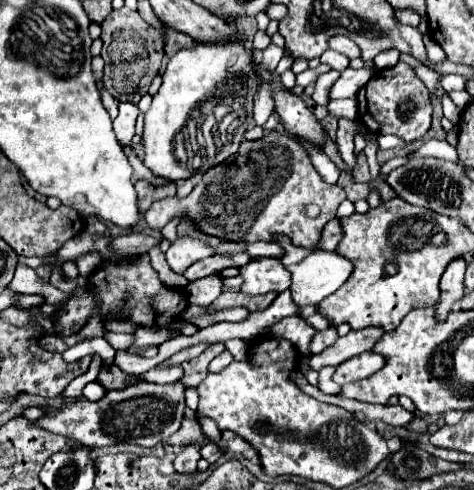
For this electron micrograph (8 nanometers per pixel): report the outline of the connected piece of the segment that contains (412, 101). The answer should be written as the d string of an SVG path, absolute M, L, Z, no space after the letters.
M398 62L392 68L380 70L364 88L358 92L358 120L372 134L396 134L406 142L420 140L432 120L430 92L424 82L414 74L406 62Z

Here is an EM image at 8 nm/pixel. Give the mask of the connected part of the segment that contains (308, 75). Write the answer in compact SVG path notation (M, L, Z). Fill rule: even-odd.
M320 63L320 66L316 66L316 68L308 68L308 70L300 72L300 74L296 74L296 84L302 86L302 88L306 88L308 84L312 84L316 80L318 74L322 74L326 70L328 70L328 65L323 63Z

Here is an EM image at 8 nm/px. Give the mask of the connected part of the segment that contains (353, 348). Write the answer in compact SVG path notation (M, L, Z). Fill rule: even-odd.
M366 326L360 330L350 330L346 336L338 338L336 344L332 344L324 352L312 356L310 366L314 370L320 370L322 366L338 366L352 356L358 356L366 350L372 350L382 334L384 334L382 326Z

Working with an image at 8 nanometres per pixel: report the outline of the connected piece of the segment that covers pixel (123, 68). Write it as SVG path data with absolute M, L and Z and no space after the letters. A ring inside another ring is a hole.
M128 8L112 10L104 18L102 28L112 28L112 38L104 38L104 46L102 46L102 58L106 62L104 84L116 100L138 102L148 92L152 78L160 70L160 62L162 62L162 54L164 54L162 32L144 24L140 14L134 10L128 10Z

